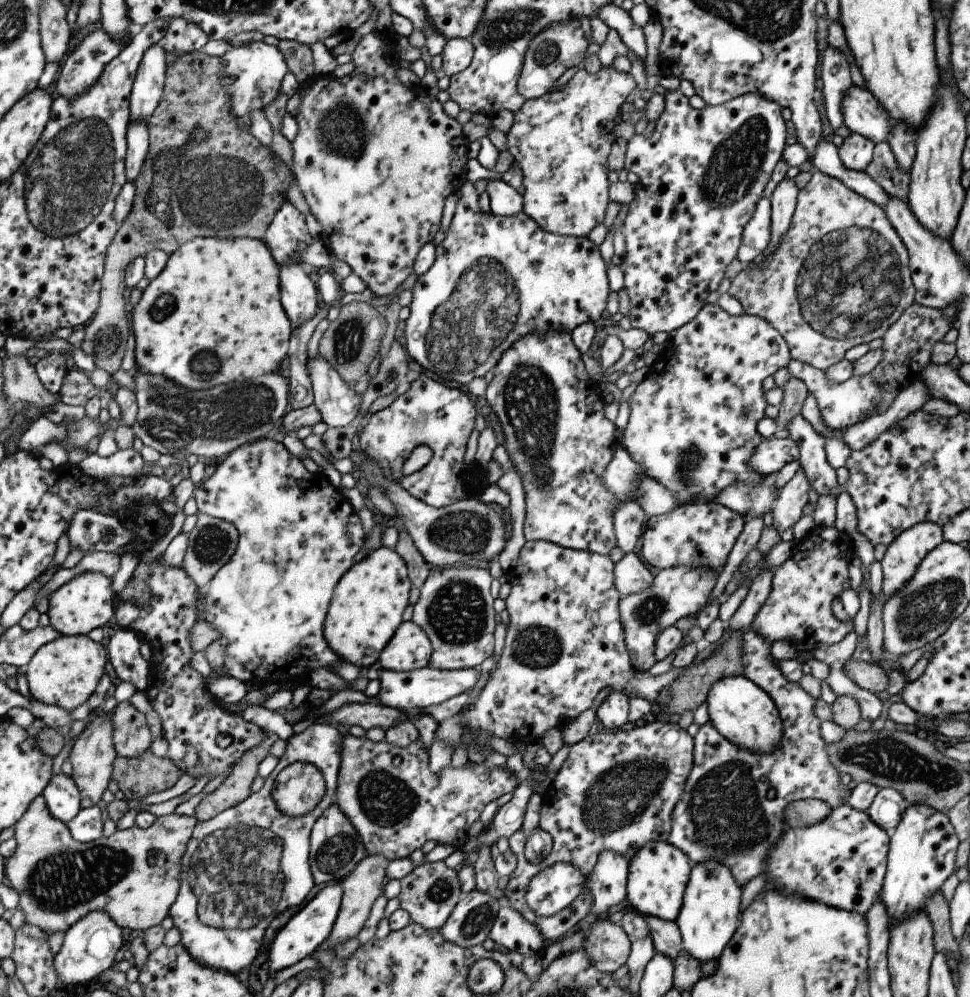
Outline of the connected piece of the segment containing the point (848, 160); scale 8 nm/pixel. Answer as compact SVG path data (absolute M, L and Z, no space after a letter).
M850 132L838 148L841 164L856 172L865 171L866 166L873 160L874 147L875 144L870 138Z

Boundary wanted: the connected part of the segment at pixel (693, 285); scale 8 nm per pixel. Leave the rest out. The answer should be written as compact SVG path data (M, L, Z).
M676 86L675 90L668 90L665 94L664 112L662 112L660 118L656 118L656 126L652 134L650 136L635 134L628 141L625 169L631 170L636 176L639 176L639 181L635 185L636 198L634 196L634 200L629 204L626 222L624 222L621 230L625 236L626 244L626 255L621 267L624 274L624 288L630 298L630 328L646 330L651 337L657 332L674 332L678 328L682 328L684 324L694 320L698 316L698 312L708 305L706 298L711 292L718 290L728 264L737 257L743 230L746 224L750 222L752 214L756 212L756 205L760 197L763 196L763 190L774 172L774 167L782 158L786 136L788 136L786 121L782 117L782 109L783 107L777 102L770 102L768 98L764 98L760 94L745 94L721 105L705 105L701 109L694 109L690 106L689 98Z

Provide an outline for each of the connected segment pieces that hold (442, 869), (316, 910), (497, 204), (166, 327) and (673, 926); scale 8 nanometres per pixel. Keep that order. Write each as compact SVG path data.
M444 861L422 864L400 880L400 909L410 914L411 922L428 930L440 930L460 900L462 890L458 873L446 866Z
M341 884L336 886L328 885L322 888L312 900L290 918L287 924L279 930L268 950L267 958L270 975L300 962L306 956L311 956L314 950L317 950L318 946L327 940L336 922L341 900Z
M502 178L486 180L486 194L489 196L492 213L498 216L514 216L516 212L523 212L524 198L514 187Z
M202 237L185 242L182 246L178 247L176 252L169 255L164 270L150 281L145 290L143 290L139 302L133 308L132 330L134 331L135 338L135 366L138 366L138 370L142 370L142 374L156 374L156 376L168 378L170 382L174 382L174 384L178 384L178 386L182 386L186 390L193 390L194 392L210 390L210 388L228 384L229 382L274 373L288 354L289 340L293 330L290 319L280 300L279 274L279 265L272 258L272 254L263 239L253 239L250 237L231 239Z
M643 916L650 928L650 936L653 940L655 952L668 956L670 960L676 960L676 956L682 952L683 942L680 929L676 921L664 920L654 916Z

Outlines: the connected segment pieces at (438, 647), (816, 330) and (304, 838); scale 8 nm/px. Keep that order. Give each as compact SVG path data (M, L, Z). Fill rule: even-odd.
M474 566L434 569L421 586L412 621L430 639L432 654L428 667L438 670L475 669L494 652L496 611L490 594L493 578L488 570Z
M815 169L812 173L812 178L806 187L799 190L790 228L786 230L786 236L782 238L782 242L778 242L778 248L774 250L774 254L768 254L768 256L760 255L748 265L744 265L742 271L731 280L728 292L738 299L738 302L743 306L744 313L767 320L780 332L787 342L792 359L824 371L833 364L840 362L850 348L860 346L860 344L868 344L876 338L882 338L890 326L898 322L902 313L906 312L908 307L915 303L916 290L912 282L908 250L906 250L904 242L902 242L892 224L890 224L885 210L874 201L850 190L850 187L847 187L841 180L826 176Z
M312 723L303 732L294 733L287 740L284 754L272 773L265 778L265 783L258 792L250 794L244 802L227 808L212 820L196 821L186 854L182 858L178 898L170 908L168 916L172 918L174 927L180 930L179 943L202 966L210 966L212 970L226 970L235 975L244 968L248 969L262 948L265 930L270 922L284 910L300 906L306 900L308 892L314 888L315 882L309 863L310 835L316 820L335 802L341 750L342 734L336 725ZM293 762L317 766L324 776L326 787L322 800L314 810L296 817L284 814L271 794L278 774Z

